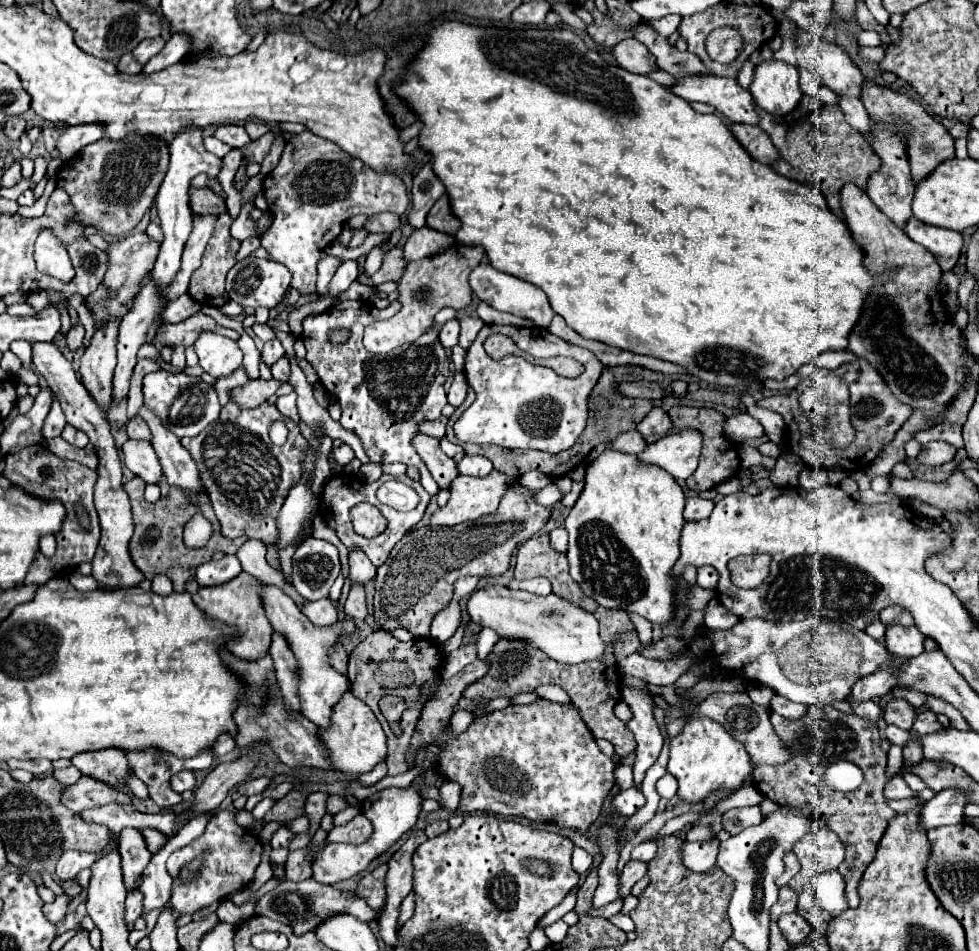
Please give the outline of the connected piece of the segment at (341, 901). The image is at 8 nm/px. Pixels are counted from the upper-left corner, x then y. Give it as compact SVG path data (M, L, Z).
M313 877L305 879L305 881L299 881L299 883L281 881L273 891L265 893L257 901L257 911L255 913L289 925L297 935L301 935L305 931L313 931L321 921L325 921L333 913L351 913L363 923L369 923L369 921L377 919L377 911L371 909L363 899L355 897L353 893L339 893L331 885L317 883Z

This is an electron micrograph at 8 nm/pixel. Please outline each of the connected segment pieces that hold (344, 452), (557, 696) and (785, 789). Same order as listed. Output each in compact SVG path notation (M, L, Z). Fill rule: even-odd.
M343 443L343 445L339 445L339 447L333 449L333 457L335 457L335 461L339 465L347 465L351 459L355 459L355 453L353 453L353 449L349 445Z
M541 685L535 689L539 697L543 699L551 699L551 701L557 701L557 703L569 703L569 696L563 689L555 687L555 685Z
M817 705L815 713L807 711L797 721L789 721L777 715L775 711L771 711L771 723L777 737L791 751L791 759L783 765L757 765L751 777L753 787L761 795L773 799L779 805L801 805L805 815L809 815L811 819L811 831L813 831L813 819L819 819L827 825L827 829L831 829L839 837L839 841L845 847L845 857L843 857L843 863L839 865L839 873L845 879L845 897L849 907L857 907L859 905L857 883L863 871L867 869L867 865L873 861L877 843L881 841L889 821L897 815L885 803L885 797L883 797L883 789L887 783L887 775L885 775L887 753L883 753L879 747L879 741L881 741L879 729L869 721L857 715L841 713L831 705ZM839 759L849 759L861 765L865 773L863 785L851 793L817 791L817 785L825 769Z

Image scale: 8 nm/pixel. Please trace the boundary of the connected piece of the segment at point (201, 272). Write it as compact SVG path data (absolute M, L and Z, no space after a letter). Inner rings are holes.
M227 213L217 217L213 235L203 253L201 267L191 275L189 295L201 305L223 307L229 297L225 291L225 275L235 265L235 255L241 247L237 239L229 235L231 217Z

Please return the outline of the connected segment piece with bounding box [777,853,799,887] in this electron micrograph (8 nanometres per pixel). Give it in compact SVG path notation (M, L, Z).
M787 853L785 855L785 873L777 879L779 887L785 885L787 881L791 881L791 877L795 877L795 873L799 873L799 861L797 861L797 857L793 853Z

